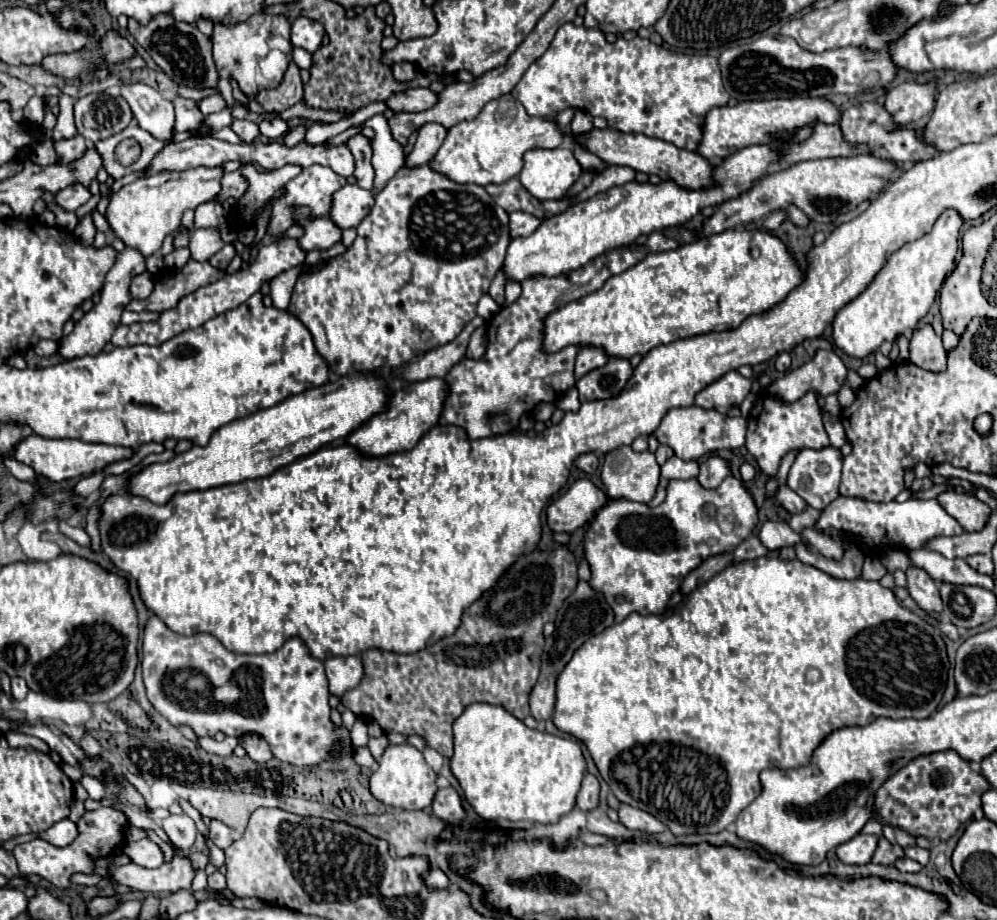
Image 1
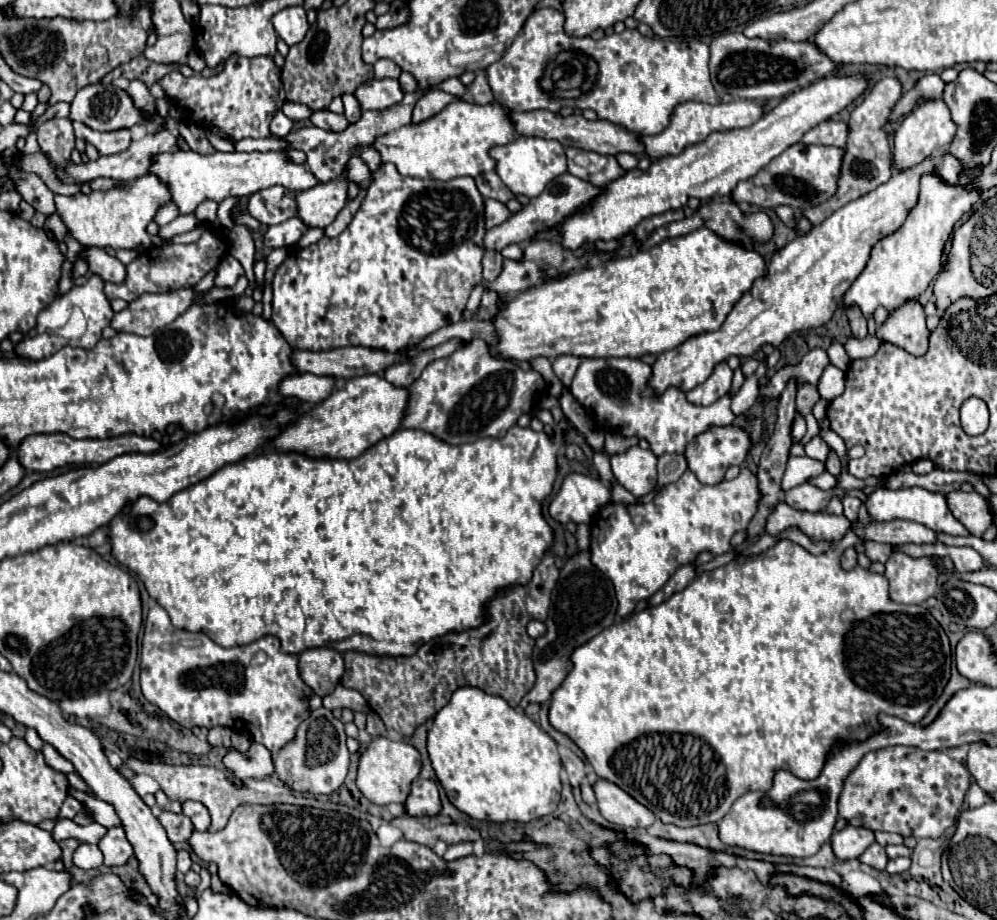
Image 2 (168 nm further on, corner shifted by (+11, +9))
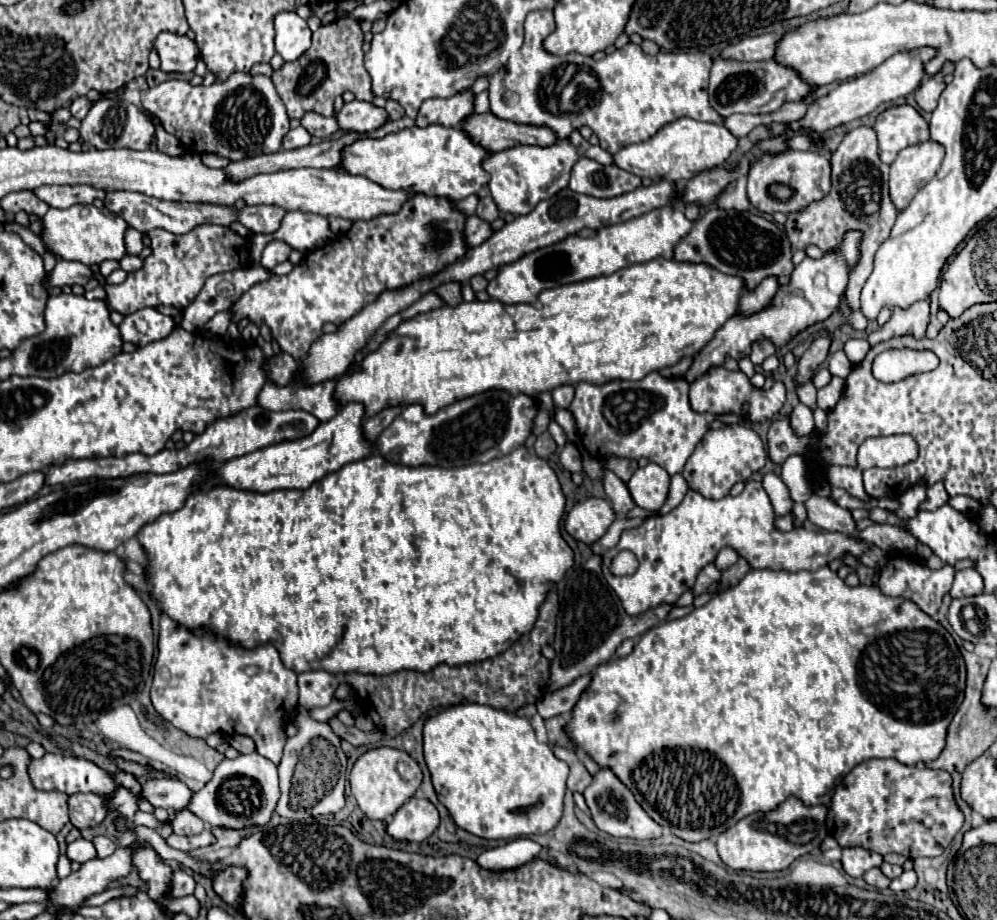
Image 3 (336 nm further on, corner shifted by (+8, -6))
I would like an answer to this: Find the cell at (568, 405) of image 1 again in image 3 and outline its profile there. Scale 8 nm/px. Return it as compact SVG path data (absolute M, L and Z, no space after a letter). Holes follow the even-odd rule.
M650 462L644 468L638 468L626 482L632 500L646 510L658 510L664 504L668 494L668 484L670 484L668 472L654 462Z

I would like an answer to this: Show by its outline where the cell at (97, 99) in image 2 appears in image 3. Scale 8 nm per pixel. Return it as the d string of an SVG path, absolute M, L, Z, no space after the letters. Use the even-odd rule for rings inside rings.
M118 98L118 100L100 100L92 104L86 118L80 126L80 136L84 142L90 142L98 150L106 148L132 148L132 150L148 150L154 136L156 124L150 116L146 116L138 106Z

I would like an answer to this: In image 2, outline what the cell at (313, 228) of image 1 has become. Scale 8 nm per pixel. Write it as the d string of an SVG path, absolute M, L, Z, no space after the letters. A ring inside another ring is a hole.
M291 217L291 221L283 221L279 225L267 227L267 231L263 235L263 241L271 249L285 247L285 245L295 245L305 231L307 231L307 227L297 217Z

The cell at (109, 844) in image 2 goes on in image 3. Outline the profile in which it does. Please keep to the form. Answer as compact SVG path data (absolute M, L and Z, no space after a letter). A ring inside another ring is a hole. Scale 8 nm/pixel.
M96 836L92 842L94 842L96 850L98 850L98 858L108 858L108 856L114 854L116 848L118 848L110 838L104 838L104 836Z

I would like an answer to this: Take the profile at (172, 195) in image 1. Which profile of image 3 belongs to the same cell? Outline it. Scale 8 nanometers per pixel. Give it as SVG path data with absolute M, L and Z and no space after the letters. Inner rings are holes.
M74 204L64 210L50 208L42 218L42 222L44 222L44 236L42 236L44 244L64 260L76 260L92 266L102 264L104 260L122 260L128 254L124 236L130 226L126 224L126 220L122 220L120 216L116 216L106 208L96 208L94 204Z

